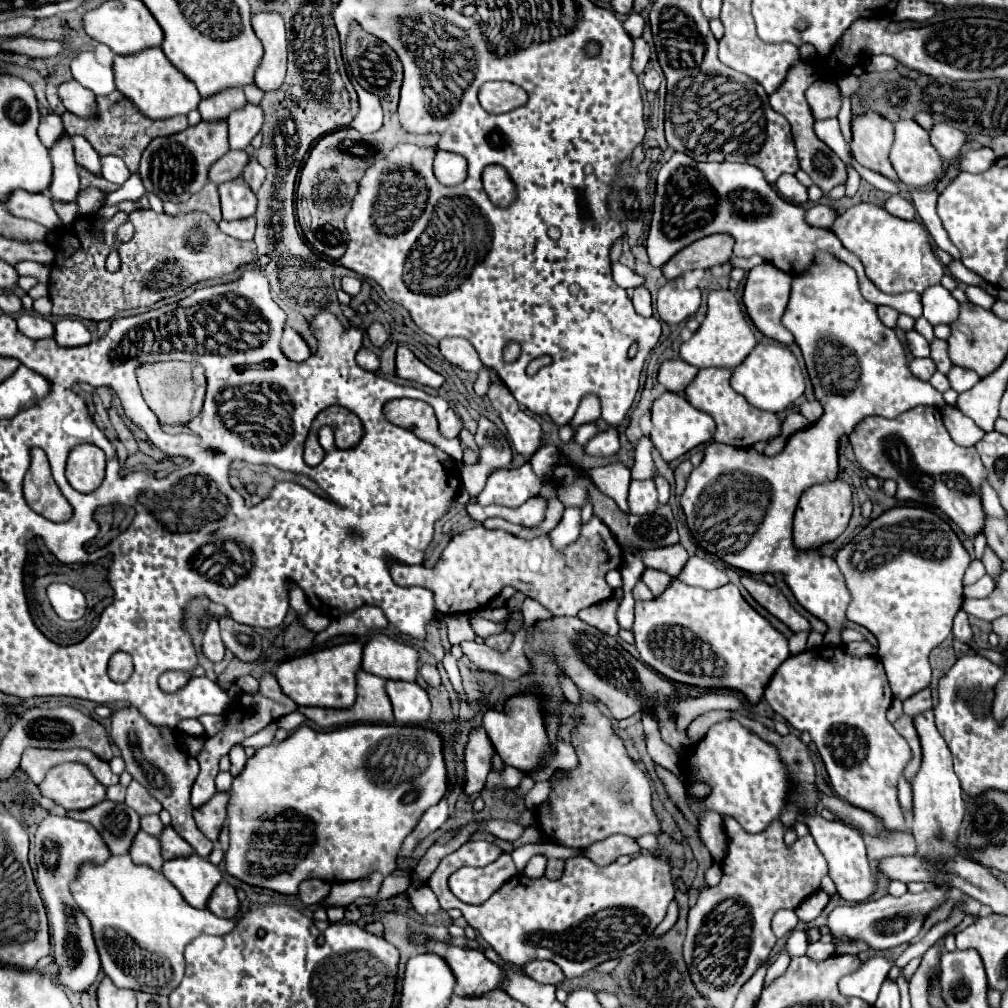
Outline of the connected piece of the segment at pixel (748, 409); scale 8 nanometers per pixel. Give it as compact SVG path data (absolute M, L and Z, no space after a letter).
M700 369L696 379L684 391L690 405L708 413L716 421L714 441L734 445L734 447L752 447L758 441L766 441L770 437L780 435L782 421L774 413L764 413L744 401L732 387L730 387L730 371L728 369Z

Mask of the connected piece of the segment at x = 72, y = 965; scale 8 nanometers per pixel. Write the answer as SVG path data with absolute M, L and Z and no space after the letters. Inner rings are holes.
M48 815L36 829L36 853L34 855L36 855L36 885L40 889L40 897L48 913L54 959L56 959L56 965L60 967L60 971L56 973L56 979L58 983L64 983L66 989L74 993L86 993L100 973L100 955L98 955L98 949L92 937L92 925L88 917L80 913L70 893L70 881L78 877L80 865L84 863L100 865L110 857L110 851L104 845L98 831L86 821ZM48 843L54 843L54 845L48 845ZM52 851L56 851L58 861L54 867L48 867L48 859Z

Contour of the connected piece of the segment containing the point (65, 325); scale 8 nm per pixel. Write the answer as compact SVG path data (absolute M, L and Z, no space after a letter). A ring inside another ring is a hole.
M58 321L54 341L58 341L62 347L80 347L84 343L90 343L90 331L80 321Z

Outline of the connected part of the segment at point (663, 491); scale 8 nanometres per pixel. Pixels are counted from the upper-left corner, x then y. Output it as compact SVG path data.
M656 475L654 477L654 483L656 483L656 489L658 489L658 495L660 495L660 503L668 503L668 497L670 497L670 485L668 485L668 481L664 479L664 477L660 477L660 475Z

